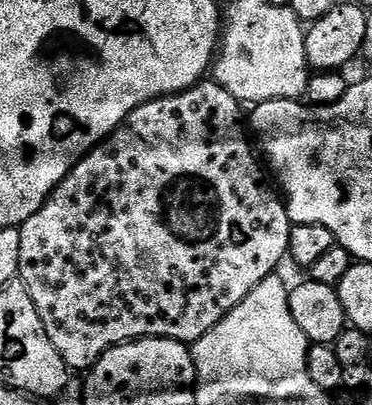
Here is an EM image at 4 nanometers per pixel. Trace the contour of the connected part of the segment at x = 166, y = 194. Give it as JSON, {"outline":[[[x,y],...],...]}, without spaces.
{"outline":[[[197,83],[191,89],[185,89],[183,93],[173,93],[170,97],[155,97],[134,110],[119,129],[104,138],[68,172],[66,179],[62,179],[60,186],[49,195],[43,207],[19,226],[22,247],[18,250],[18,280],[26,287],[30,299],[34,299],[38,319],[42,319],[42,327],[46,327],[46,335],[50,335],[54,351],[62,355],[69,370],[87,371],[94,363],[98,363],[98,359],[102,359],[107,349],[113,349],[127,341],[138,341],[142,337],[169,337],[175,341],[195,343],[231,309],[238,307],[238,303],[242,303],[242,299],[246,299],[246,295],[250,295],[250,291],[254,291],[254,287],[258,287],[262,279],[273,276],[279,270],[276,268],[279,267],[280,260],[288,257],[290,231],[293,227],[292,220],[288,217],[288,206],[285,198],[264,182],[265,170],[262,165],[260,170],[245,122],[244,125],[240,122],[241,102],[236,101],[234,95],[230,95],[230,91],[226,91],[221,85],[204,84]]]}

